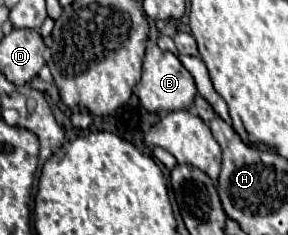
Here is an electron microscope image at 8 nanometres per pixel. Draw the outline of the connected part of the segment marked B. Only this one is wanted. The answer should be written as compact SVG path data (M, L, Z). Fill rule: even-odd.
M154 42L148 44L146 48L146 58L144 58L144 68L142 68L142 78L136 84L136 94L142 102L142 106L148 112L174 112L174 110L188 110L194 104L196 96L196 84L192 74L180 64L180 60L166 50L160 50Z

